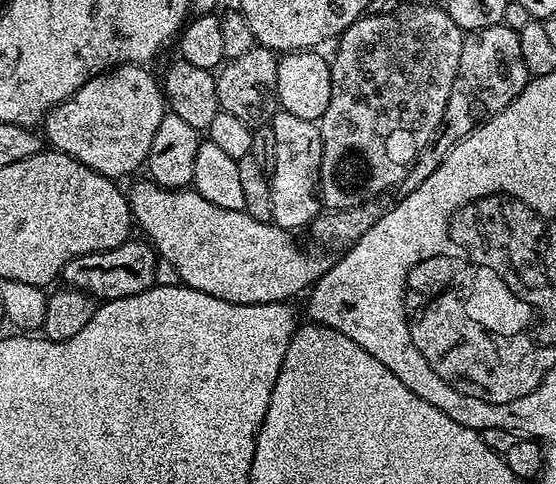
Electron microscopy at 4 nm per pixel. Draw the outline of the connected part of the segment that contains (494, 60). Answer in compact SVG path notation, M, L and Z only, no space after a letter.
M502 24L470 31L461 44L461 64L457 64L457 76L453 80L453 92L449 92L449 104L445 104L445 116L441 116L441 124L429 144L421 148L417 160L399 181L398 193L404 195L413 192L413 188L429 180L448 152L480 124L509 108L509 104L527 86L528 81L525 59L521 57L519 32Z

